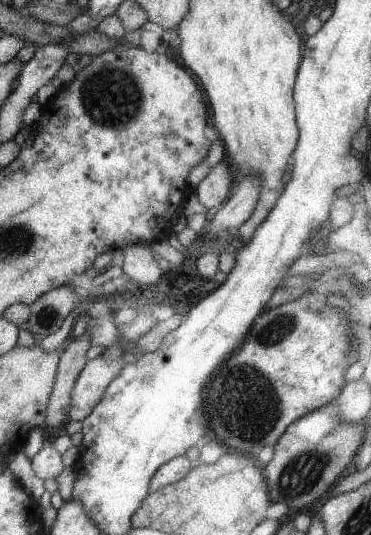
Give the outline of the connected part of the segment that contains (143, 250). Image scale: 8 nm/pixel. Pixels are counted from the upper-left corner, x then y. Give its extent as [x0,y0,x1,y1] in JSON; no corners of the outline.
[121,244,163,289]

